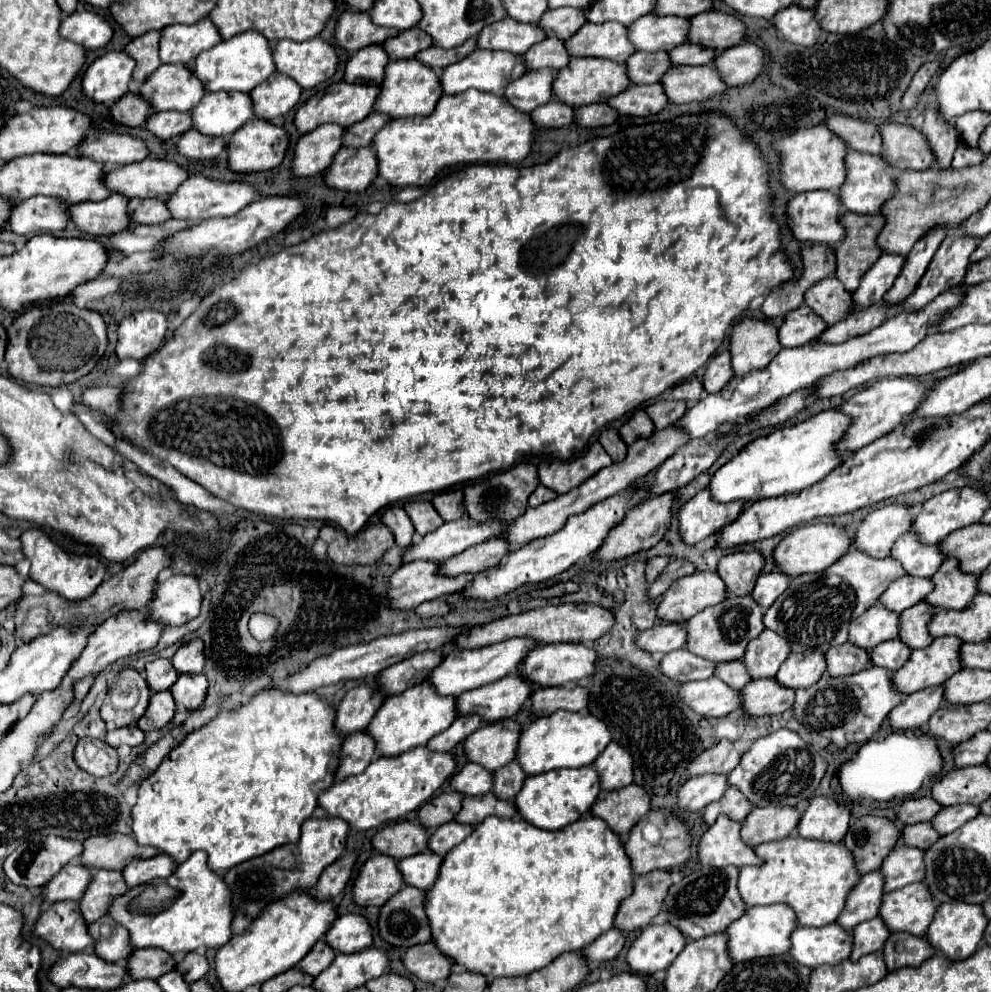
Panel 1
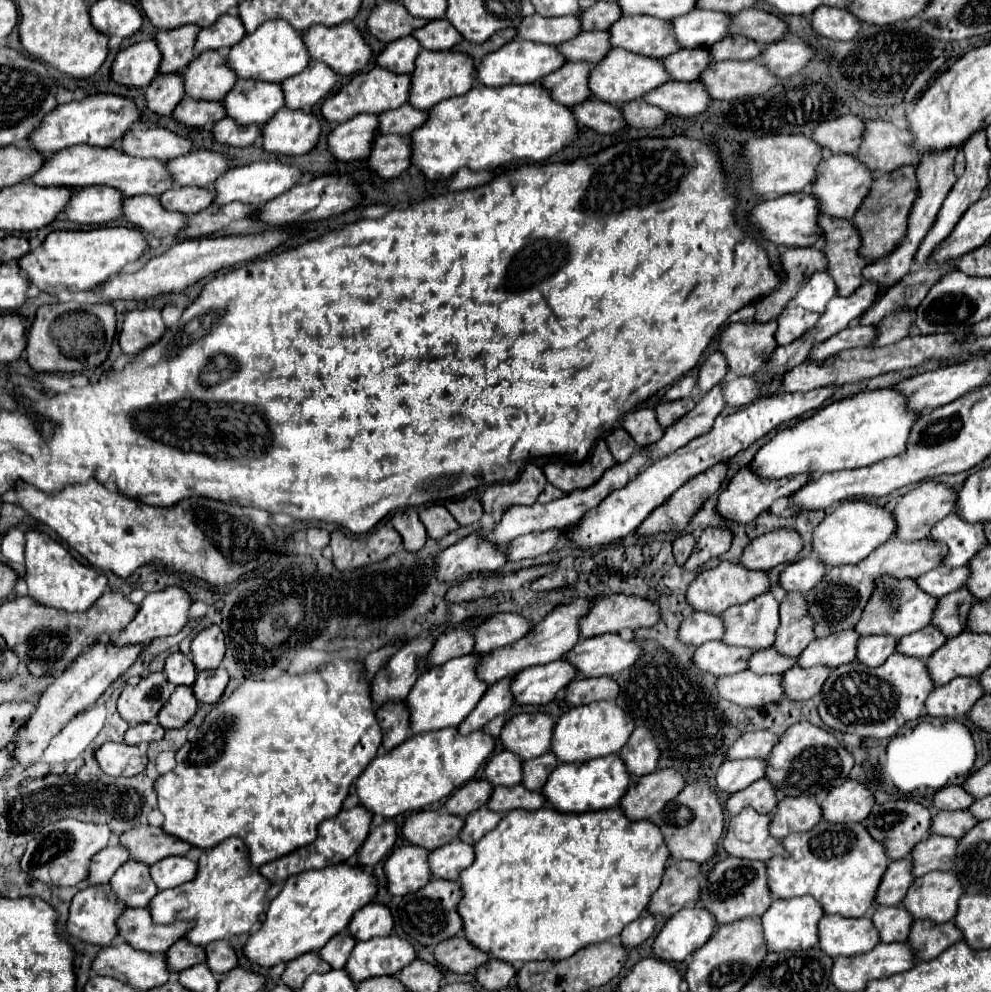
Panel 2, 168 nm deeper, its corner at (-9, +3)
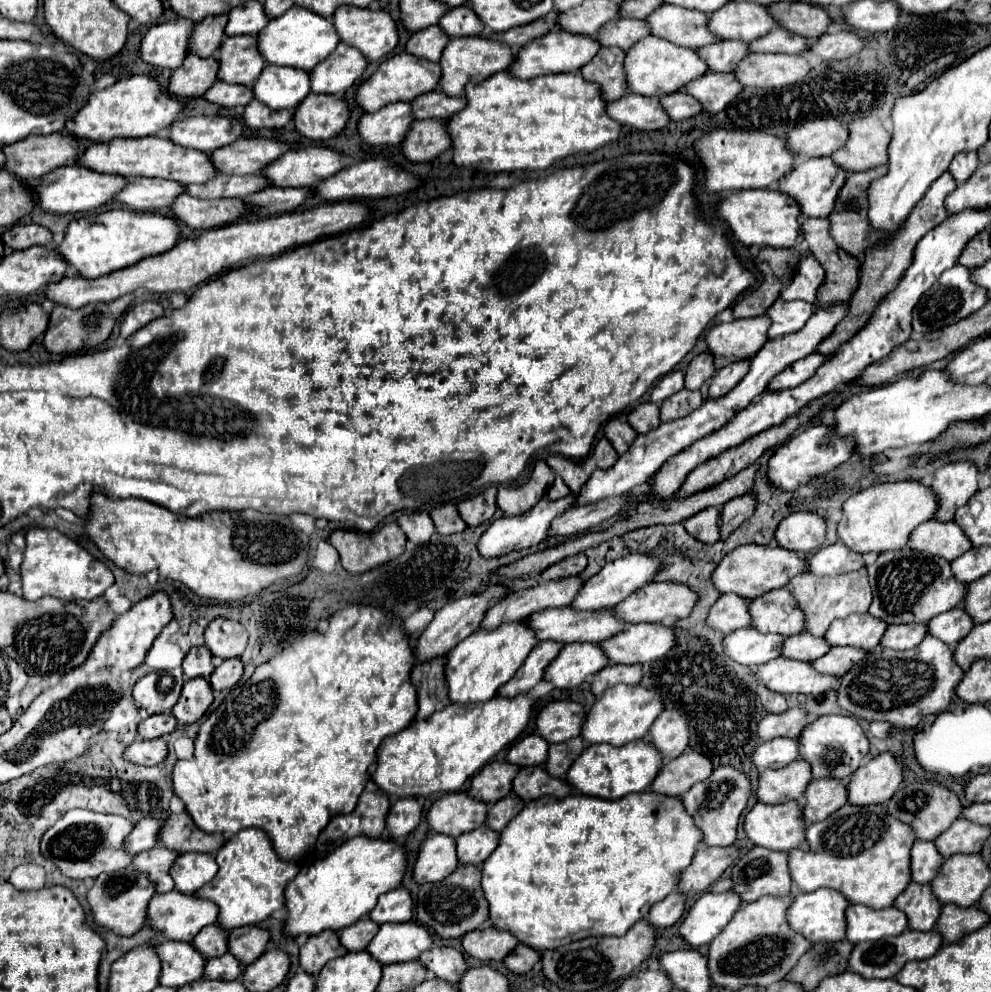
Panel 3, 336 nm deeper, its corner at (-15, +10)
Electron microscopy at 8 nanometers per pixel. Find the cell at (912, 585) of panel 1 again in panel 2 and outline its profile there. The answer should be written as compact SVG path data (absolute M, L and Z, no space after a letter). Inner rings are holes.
M940 565L924 575L920 575L918 579L918 585L922 587L922 591L934 595L934 597L944 597L946 593L952 593L960 587L966 585L970 577L970 567L946 567L946 565Z

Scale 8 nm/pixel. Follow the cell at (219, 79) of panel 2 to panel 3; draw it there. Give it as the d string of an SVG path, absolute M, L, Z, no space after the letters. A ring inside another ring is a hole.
M228 36L214 58L218 60L218 80L228 84L250 86L264 68L264 58L256 50L254 36Z

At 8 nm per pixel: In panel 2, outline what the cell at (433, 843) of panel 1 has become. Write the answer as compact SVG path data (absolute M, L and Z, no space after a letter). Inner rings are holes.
M482 807L482 809L470 813L470 815L466 817L466 825L464 825L462 833L460 833L460 841L470 843L470 845L478 843L478 841L484 837L484 833L492 831L492 829L500 823L502 817L504 817L502 813L490 811L488 807Z

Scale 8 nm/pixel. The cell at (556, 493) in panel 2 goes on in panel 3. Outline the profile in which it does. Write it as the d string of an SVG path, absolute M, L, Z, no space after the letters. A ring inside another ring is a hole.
M556 476L552 488L548 490L546 496L548 496L548 500L560 500L560 498L564 498L564 496L570 496L570 488L564 484L564 480L562 480L560 476Z

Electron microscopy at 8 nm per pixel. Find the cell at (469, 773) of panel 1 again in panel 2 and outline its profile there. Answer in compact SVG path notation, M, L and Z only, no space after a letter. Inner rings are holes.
M502 751L494 755L486 765L486 779L498 785L518 785L522 781L522 759L512 751Z

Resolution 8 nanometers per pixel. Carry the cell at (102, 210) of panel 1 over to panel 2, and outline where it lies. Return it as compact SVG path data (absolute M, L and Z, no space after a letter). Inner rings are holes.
M136 195L124 201L124 219L160 241L174 243L180 241L178 231L186 227L188 215L164 209L160 199L154 195Z

